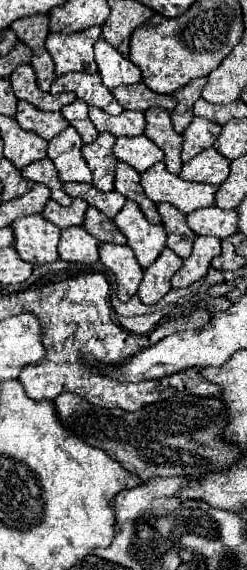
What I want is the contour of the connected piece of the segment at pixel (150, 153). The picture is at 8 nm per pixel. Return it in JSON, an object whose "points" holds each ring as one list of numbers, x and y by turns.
{"points":[[142,134,142,136,122,136,122,138,116,138,114,156,118,160,130,164,134,170,138,170,142,174,152,164,160,162,164,158,164,152,152,140,148,140]]}

